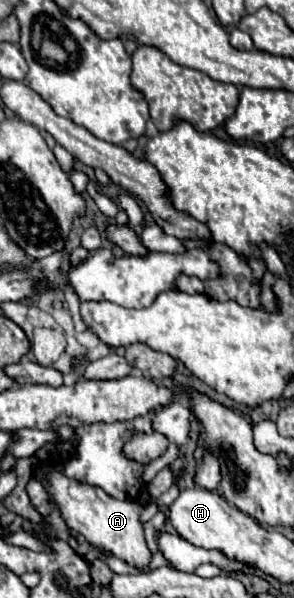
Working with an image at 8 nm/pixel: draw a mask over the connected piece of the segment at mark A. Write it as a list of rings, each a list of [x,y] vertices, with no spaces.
[[[49,466],[49,470],[45,472],[43,484],[49,492],[51,502],[59,508],[59,514],[65,520],[67,528],[79,532],[81,536],[85,536],[87,542],[91,542],[103,550],[109,550],[113,556],[125,560],[131,566],[145,568],[149,564],[151,552],[147,548],[147,542],[143,536],[143,526],[139,522],[139,512],[143,510],[143,506],[137,506],[135,502],[129,502],[129,500],[117,500],[117,498],[105,494],[105,490],[99,486],[71,480],[65,474],[61,474],[59,470],[55,470],[53,466]]]

